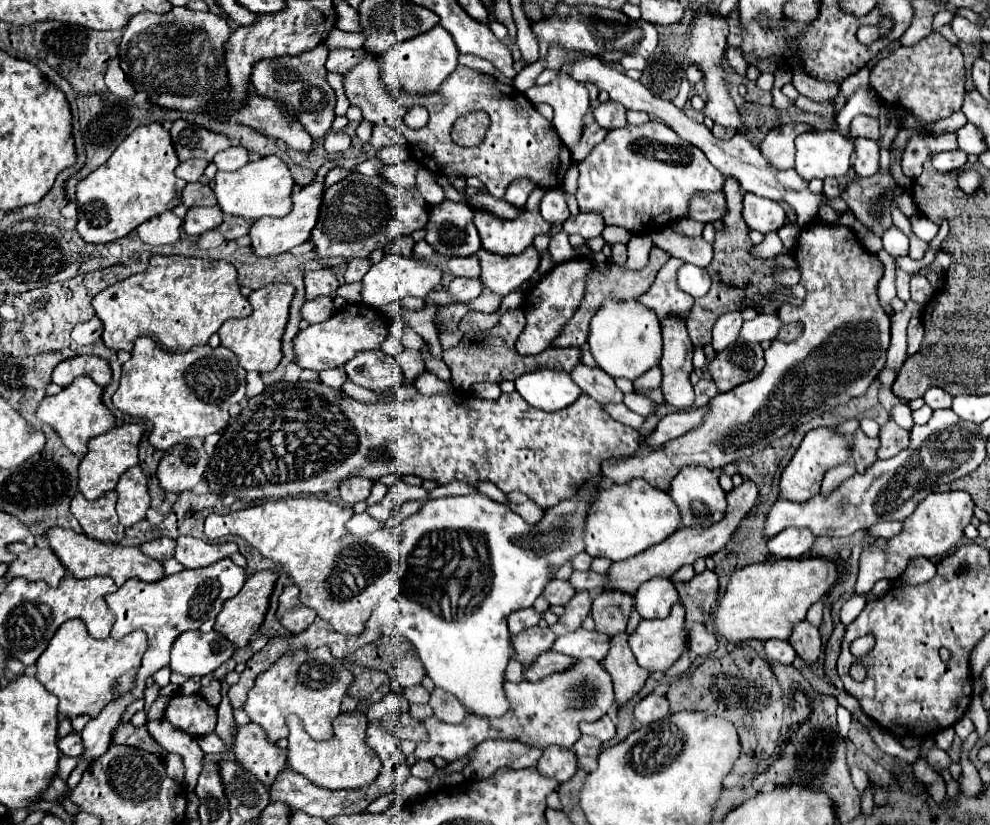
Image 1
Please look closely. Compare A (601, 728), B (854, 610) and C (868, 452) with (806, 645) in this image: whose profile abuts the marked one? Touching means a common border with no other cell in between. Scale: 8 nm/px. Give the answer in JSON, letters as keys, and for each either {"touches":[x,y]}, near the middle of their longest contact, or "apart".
{"A":"apart","B":"apart","C":"apart"}

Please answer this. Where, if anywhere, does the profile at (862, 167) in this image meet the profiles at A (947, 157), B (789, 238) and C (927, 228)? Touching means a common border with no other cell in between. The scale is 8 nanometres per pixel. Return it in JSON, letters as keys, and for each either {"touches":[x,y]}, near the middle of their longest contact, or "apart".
{"A":"apart","B":"apart","C":"apart"}

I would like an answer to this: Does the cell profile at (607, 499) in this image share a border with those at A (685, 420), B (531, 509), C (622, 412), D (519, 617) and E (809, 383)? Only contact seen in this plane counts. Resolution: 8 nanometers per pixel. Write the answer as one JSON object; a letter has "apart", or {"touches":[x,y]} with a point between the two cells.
{"A":"apart","B":"apart","C":"apart","D":"apart","E":{"touches":[645,480]}}

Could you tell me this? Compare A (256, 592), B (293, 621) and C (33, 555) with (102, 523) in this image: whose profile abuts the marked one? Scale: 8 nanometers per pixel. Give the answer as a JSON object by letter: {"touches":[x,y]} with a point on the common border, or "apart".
{"A":"apart","B":"apart","C":"apart"}

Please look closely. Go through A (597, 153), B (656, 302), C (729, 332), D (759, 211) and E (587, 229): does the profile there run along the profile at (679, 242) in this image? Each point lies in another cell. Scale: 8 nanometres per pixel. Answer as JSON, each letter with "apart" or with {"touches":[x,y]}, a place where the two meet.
{"A":{"touches":[658,229]},"B":{"touches":[678,257]},"C":"apart","D":"apart","E":"apart"}

